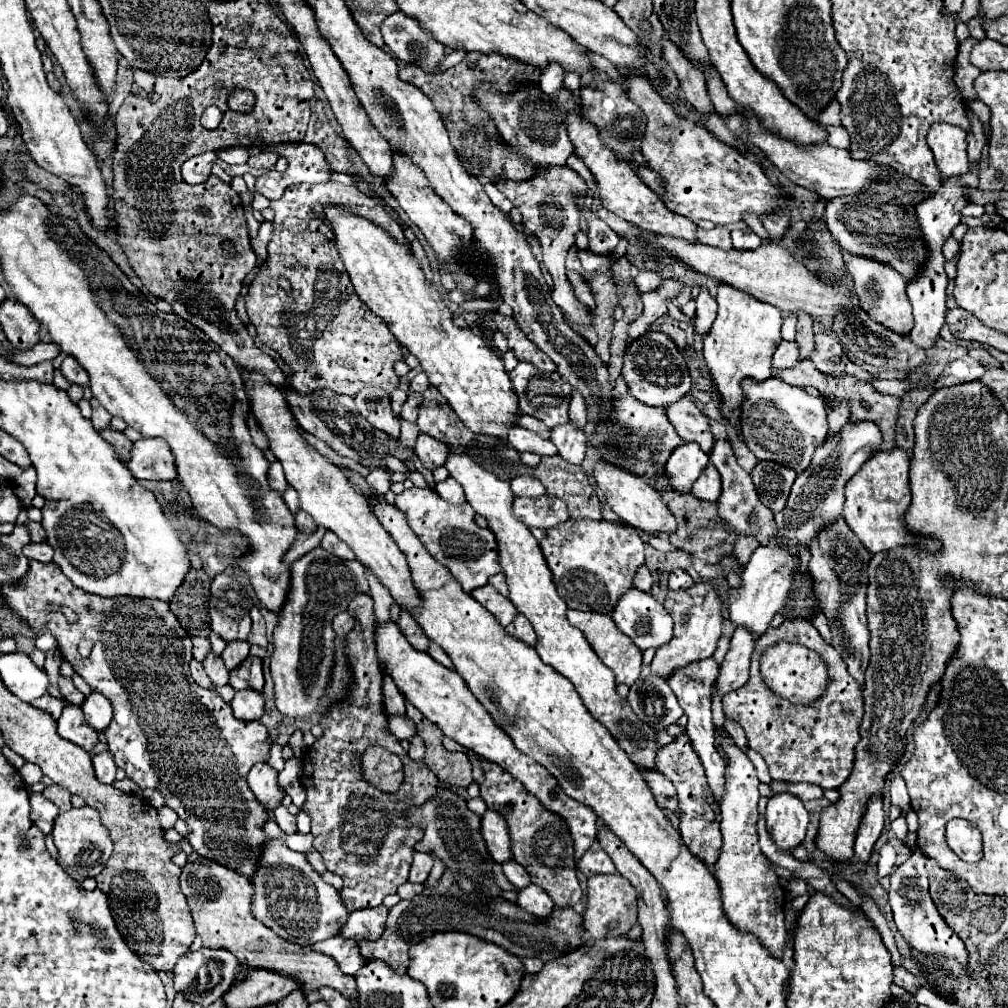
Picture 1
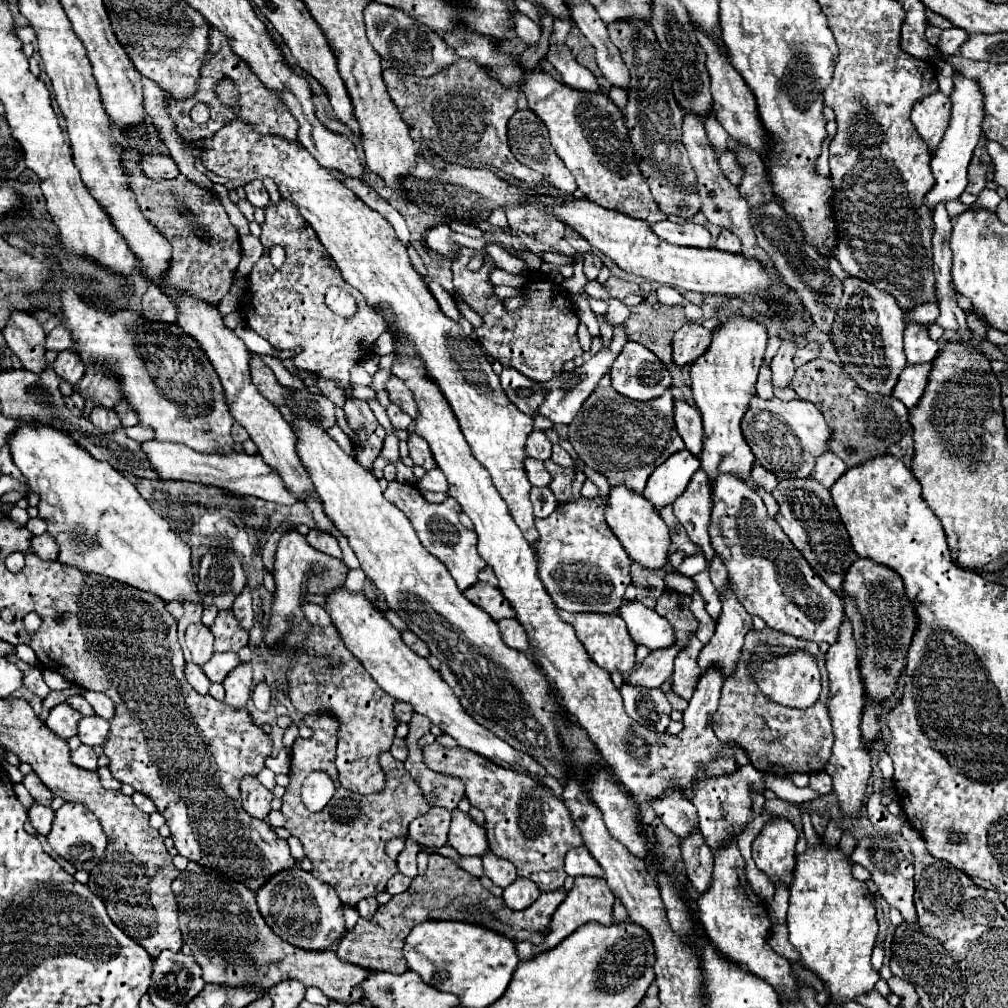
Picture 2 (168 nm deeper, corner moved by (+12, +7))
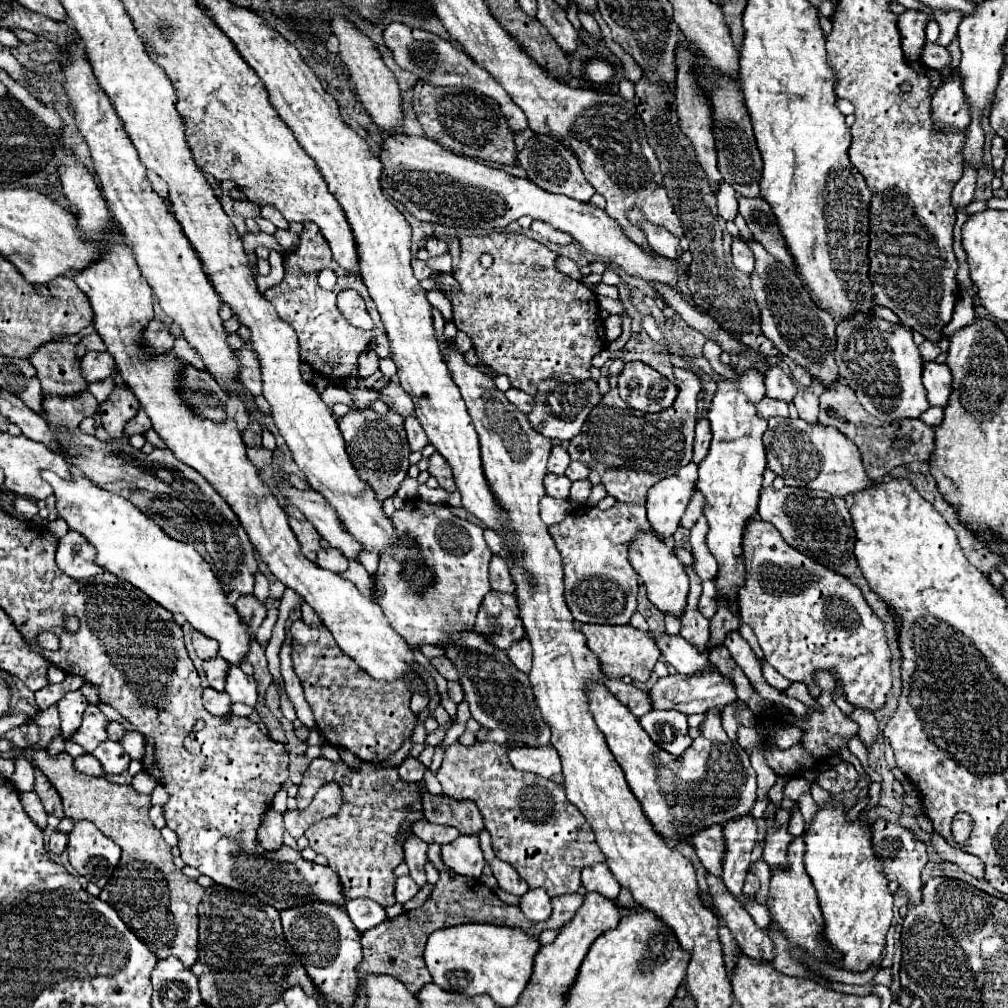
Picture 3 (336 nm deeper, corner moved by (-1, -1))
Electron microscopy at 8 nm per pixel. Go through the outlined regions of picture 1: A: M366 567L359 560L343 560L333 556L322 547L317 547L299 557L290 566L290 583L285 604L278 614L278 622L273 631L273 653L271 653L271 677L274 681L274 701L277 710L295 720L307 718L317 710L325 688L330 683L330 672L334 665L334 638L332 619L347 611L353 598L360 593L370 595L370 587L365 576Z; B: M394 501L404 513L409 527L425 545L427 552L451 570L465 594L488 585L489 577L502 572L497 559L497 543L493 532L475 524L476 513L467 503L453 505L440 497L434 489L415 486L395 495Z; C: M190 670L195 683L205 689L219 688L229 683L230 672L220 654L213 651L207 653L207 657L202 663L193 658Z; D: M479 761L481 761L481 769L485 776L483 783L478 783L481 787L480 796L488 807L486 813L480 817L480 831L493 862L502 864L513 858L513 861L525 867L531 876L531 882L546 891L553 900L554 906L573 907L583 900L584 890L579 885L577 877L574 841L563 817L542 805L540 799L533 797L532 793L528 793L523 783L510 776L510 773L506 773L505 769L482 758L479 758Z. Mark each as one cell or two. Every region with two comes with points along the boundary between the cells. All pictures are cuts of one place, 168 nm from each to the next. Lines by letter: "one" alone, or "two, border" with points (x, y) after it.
A: one
B: one
C: two, border (202, 663), (207, 676), (213, 688)
D: two, border (487, 808), (494, 809), (502, 817), (508, 829), (512, 857)

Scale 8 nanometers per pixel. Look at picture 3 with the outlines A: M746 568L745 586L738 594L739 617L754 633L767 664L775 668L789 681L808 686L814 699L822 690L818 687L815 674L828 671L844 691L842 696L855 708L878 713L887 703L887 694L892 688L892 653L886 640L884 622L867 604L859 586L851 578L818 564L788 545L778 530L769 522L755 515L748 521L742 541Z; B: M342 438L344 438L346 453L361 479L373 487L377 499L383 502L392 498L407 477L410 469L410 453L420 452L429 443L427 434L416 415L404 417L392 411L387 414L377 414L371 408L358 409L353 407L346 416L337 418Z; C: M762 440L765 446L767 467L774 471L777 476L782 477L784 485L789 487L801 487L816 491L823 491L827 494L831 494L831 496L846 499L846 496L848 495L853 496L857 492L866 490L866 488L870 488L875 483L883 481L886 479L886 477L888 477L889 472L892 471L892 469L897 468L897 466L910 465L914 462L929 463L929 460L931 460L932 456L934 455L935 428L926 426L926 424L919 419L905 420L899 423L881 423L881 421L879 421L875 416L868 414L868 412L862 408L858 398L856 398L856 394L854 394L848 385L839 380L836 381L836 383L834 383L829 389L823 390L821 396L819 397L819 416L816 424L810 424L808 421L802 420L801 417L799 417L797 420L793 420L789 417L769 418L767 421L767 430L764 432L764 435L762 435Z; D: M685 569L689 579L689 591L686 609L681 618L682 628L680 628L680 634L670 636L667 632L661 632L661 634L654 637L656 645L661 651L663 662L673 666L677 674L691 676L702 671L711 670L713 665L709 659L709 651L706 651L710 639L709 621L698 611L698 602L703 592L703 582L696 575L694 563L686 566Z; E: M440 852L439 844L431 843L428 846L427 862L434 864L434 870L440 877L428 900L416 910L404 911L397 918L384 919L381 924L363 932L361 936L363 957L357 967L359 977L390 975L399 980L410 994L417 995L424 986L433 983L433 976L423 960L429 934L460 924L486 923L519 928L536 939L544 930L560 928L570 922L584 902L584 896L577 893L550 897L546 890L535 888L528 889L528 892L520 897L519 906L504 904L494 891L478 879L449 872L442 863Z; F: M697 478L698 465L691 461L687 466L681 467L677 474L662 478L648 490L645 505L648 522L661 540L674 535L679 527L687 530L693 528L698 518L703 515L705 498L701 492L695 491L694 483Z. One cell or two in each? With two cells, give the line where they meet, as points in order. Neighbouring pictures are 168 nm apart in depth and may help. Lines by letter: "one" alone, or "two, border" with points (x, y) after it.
A: one
B: two, border (405, 417), (403, 426), (406, 432), (406, 444), (411, 451)
C: two, border (817, 423), (833, 426), (857, 447), (865, 473), (875, 482)
D: two, border (679, 635), (692, 644), (705, 651)
E: two, border (551, 897), (552, 910), (549, 917), (543, 921), (527, 919), (519, 906)
F: two, border (695, 491), (685, 506), (685, 510), (679, 520), (679, 526)

